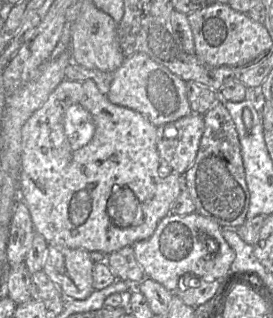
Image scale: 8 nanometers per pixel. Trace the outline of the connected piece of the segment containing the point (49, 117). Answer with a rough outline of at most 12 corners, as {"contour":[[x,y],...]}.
{"contour":[[64,79],[22,127],[49,245],[112,253],[184,188],[157,127]]}

